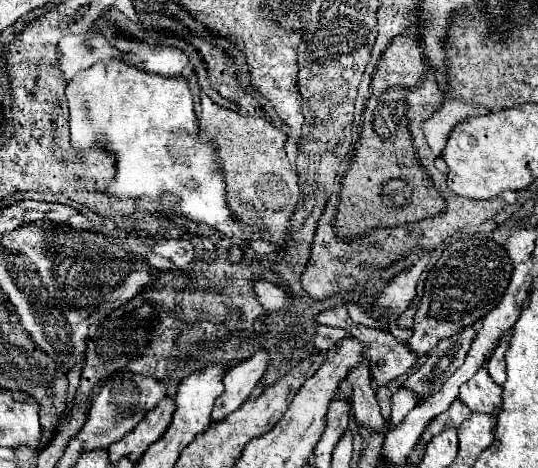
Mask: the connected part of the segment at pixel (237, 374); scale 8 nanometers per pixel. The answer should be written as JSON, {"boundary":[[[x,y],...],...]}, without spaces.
{"boundary":[[[257,351],[251,359],[243,361],[241,365],[233,367],[223,375],[225,391],[219,395],[219,399],[215,399],[211,411],[211,423],[225,419],[229,413],[237,411],[249,399],[259,379],[263,377],[267,363],[269,363],[269,355],[265,351]]]}

